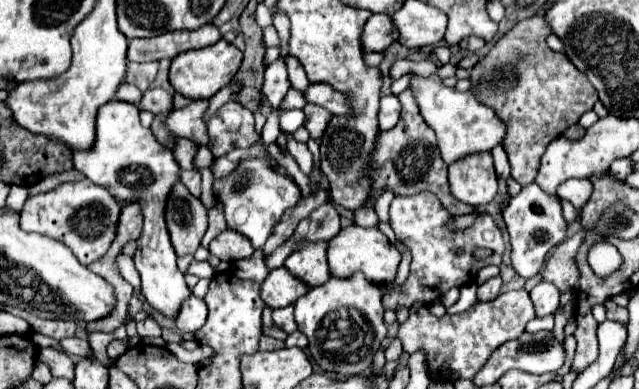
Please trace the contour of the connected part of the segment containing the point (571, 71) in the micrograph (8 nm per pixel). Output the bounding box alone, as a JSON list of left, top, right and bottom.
[470,18,598,186]

